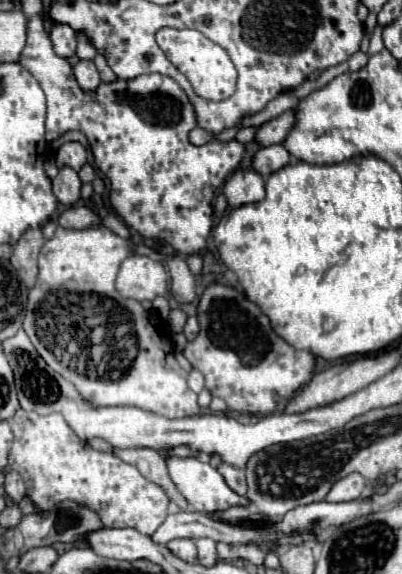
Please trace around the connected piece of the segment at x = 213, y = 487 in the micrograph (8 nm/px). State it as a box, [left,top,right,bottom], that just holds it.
[165,455,247,513]

